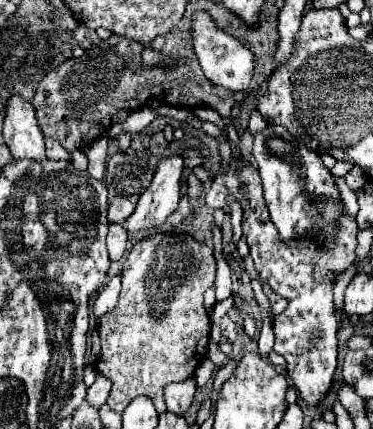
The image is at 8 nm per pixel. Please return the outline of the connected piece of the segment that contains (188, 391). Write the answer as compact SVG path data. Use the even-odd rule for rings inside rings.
M188 377L186 381L180 383L168 383L164 387L164 397L166 397L166 407L172 413L186 413L186 409L192 405L196 393L196 377Z

